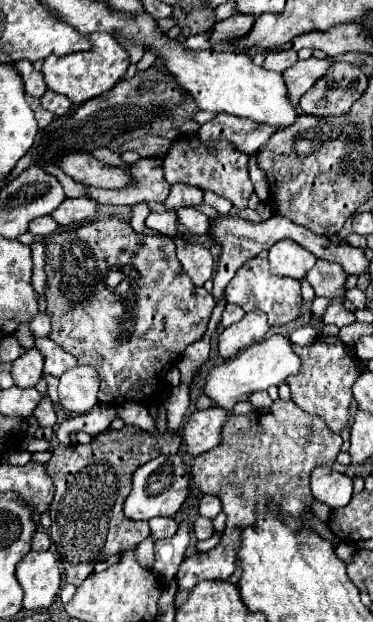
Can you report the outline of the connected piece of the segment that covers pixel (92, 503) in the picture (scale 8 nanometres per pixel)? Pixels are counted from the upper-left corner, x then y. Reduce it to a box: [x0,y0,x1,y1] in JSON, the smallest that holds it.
[46,408,180,586]

